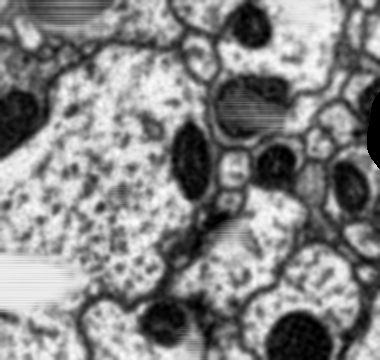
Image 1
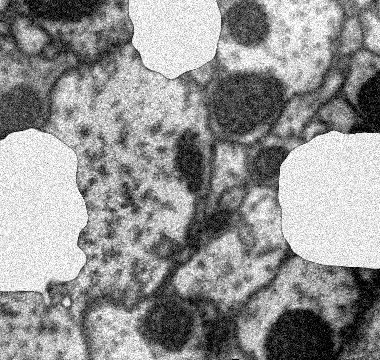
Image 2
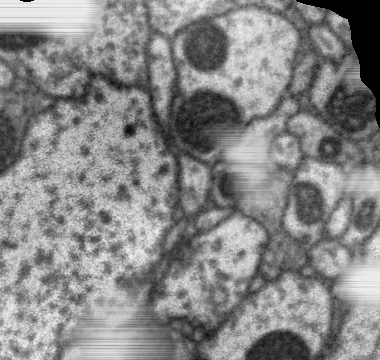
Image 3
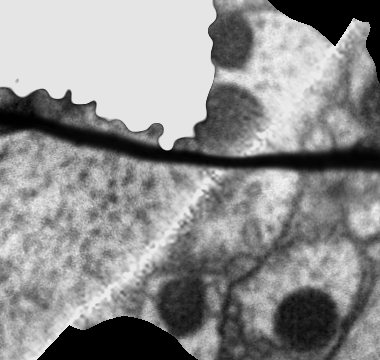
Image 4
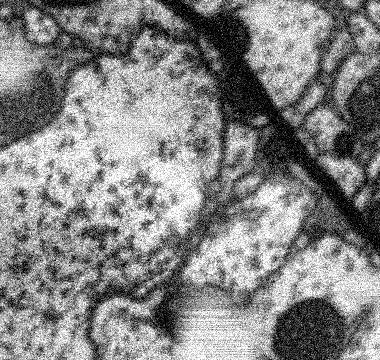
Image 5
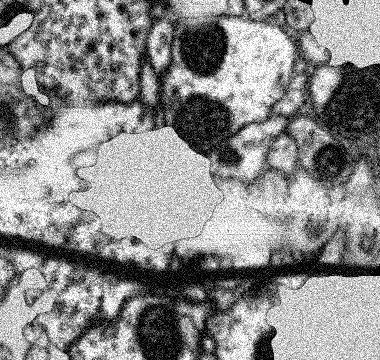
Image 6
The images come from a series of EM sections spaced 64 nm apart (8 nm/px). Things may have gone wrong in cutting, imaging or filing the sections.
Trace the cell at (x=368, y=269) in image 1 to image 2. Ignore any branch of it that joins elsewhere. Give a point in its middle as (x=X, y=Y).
(x=367, y=273)

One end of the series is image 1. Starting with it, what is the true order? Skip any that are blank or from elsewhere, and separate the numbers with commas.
1, 2, 5, 3, 4, 6

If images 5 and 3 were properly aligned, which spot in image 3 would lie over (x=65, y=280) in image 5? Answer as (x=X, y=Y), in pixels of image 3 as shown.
(x=35, y=320)

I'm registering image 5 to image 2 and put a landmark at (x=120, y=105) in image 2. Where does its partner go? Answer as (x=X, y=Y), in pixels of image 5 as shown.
(x=132, y=94)

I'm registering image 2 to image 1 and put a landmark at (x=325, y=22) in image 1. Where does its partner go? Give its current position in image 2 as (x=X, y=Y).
(x=325, y=22)

